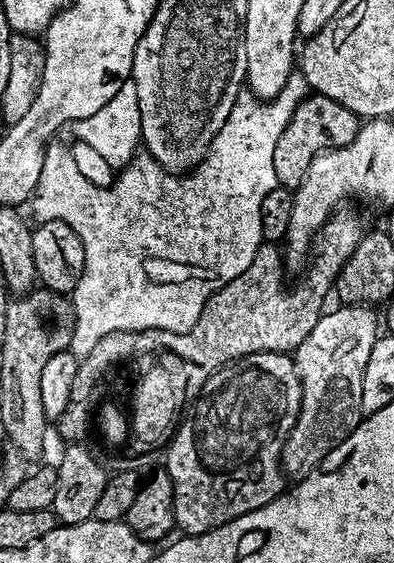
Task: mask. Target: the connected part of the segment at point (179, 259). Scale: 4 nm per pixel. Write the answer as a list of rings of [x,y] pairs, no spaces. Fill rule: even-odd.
[[[292,73],[285,81],[285,89],[281,89],[281,93],[277,93],[277,97],[266,101],[257,99],[250,93],[240,93],[225,125],[221,125],[217,137],[213,137],[199,166],[190,173],[180,176],[166,171],[153,156],[139,153],[116,174],[111,186],[98,187],[93,181],[89,181],[89,177],[84,177],[78,171],[77,164],[73,161],[73,153],[66,142],[64,144],[55,143],[56,141],[48,142],[45,165],[41,165],[41,177],[37,181],[37,189],[30,197],[29,208],[31,207],[32,213],[36,215],[36,220],[60,219],[73,229],[73,233],[77,233],[77,237],[81,237],[81,245],[85,249],[85,265],[83,266],[83,276],[75,286],[74,294],[80,295],[83,299],[103,299],[102,334],[104,336],[129,331],[185,333],[189,329],[193,329],[193,325],[197,321],[197,317],[201,317],[201,309],[209,301],[209,297],[213,293],[217,293],[217,289],[221,289],[229,281],[233,281],[233,277],[237,277],[241,273],[245,273],[245,269],[249,269],[249,261],[253,261],[253,253],[257,253],[257,249],[265,241],[261,229],[261,201],[265,201],[265,193],[269,193],[277,186],[277,173],[273,173],[273,149],[277,146],[277,137],[281,137],[281,133],[285,133],[285,125],[289,125],[297,105],[301,100],[307,98],[308,94],[307,82],[301,73]]]

